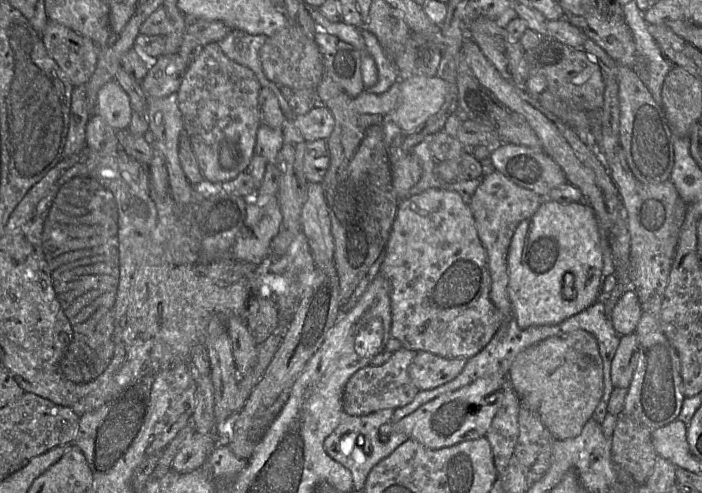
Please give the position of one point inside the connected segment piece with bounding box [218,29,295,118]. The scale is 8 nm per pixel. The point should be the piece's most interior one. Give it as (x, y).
(241, 47)

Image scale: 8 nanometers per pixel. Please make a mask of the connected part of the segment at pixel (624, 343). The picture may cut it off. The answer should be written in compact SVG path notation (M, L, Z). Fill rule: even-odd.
M635 333L621 336L611 363L611 381L614 388L628 388L631 384L639 356Z

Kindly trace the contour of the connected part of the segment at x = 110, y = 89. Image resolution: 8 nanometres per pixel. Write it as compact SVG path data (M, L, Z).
M115 80L106 83L99 90L96 113L115 131L128 129L132 112L129 96Z

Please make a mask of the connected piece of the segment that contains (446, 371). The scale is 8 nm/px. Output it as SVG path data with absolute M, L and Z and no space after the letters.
M431 352L416 353L409 375L419 391L431 390L453 380L465 367L465 358L444 358Z

